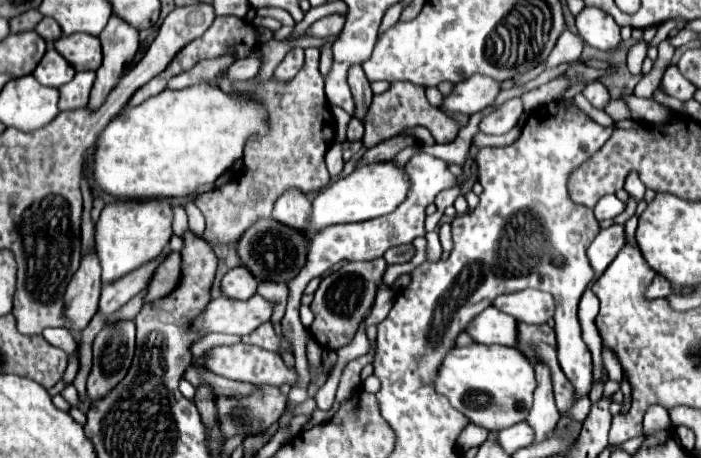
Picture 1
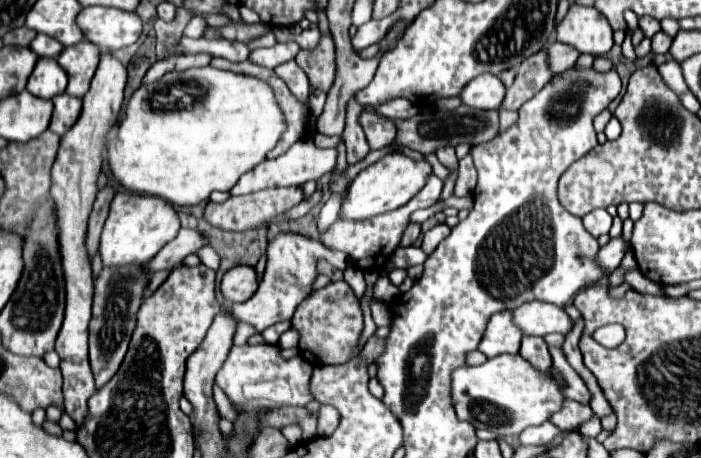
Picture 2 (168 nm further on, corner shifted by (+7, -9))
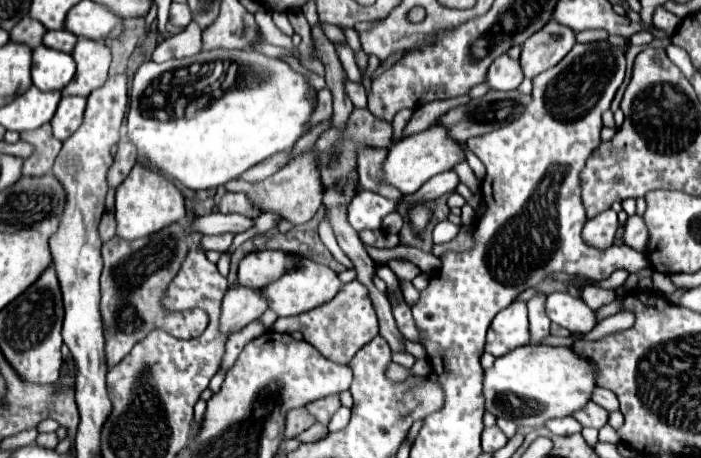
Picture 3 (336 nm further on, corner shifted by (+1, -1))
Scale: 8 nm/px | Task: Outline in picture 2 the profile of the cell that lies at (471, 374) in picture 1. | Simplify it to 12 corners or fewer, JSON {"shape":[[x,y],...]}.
{"shape":[[520,355],[452,373],[460,421],[516,437],[562,407]]}

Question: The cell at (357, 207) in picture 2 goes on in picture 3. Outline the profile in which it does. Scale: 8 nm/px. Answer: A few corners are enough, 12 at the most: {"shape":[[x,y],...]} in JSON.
{"shape":[[430,125],[390,147],[384,181],[412,195],[466,153]]}

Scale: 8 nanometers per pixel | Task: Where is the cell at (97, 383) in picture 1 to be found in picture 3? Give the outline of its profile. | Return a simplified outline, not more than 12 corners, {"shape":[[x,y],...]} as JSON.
{"shape":[[184,223],[104,243],[100,309],[108,367],[152,329],[194,339],[206,311],[162,307]]}

